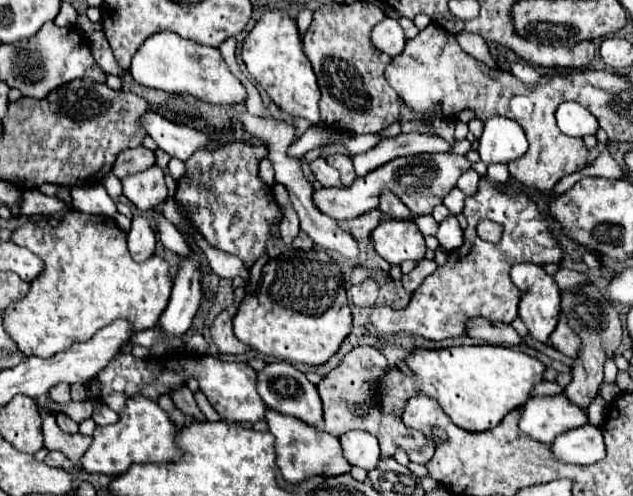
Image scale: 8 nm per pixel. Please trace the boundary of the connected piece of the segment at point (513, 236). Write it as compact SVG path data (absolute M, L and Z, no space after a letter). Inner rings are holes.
M481 177L479 189L475 195L465 199L463 215L467 217L465 229L465 243L461 249L451 251L445 265L437 267L433 275L421 283L421 287L413 293L407 309L391 311L389 307L373 307L371 309L371 323L379 329L379 333L399 333L409 331L415 333L415 347L421 349L441 349L460 345L485 345L482 339L475 339L467 335L467 323L471 319L489 319L511 323L517 317L517 307L521 299L521 291L513 285L509 271L515 263L559 263L563 257L561 245L551 235L549 223L539 211L537 203L527 197L515 181L505 183L505 191L497 187L497 183ZM479 219L491 219L503 227L503 237L499 245L487 243L477 237L477 223ZM445 337L456 337L447 338ZM435 339L435 341L429 341ZM439 339L443 339L439 341Z

